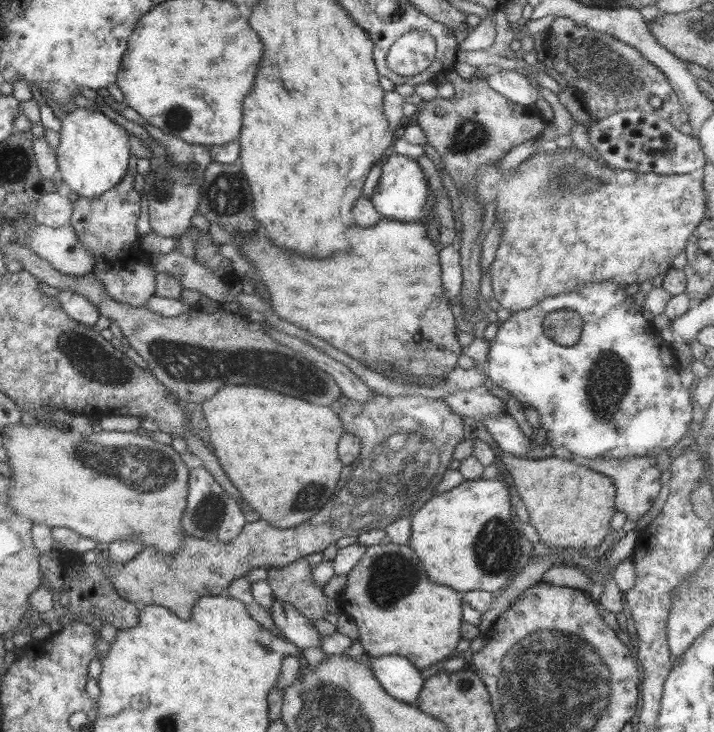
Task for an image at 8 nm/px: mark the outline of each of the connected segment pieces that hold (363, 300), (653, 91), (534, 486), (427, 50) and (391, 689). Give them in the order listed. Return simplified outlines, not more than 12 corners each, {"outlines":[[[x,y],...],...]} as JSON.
{"outlines":[[[421,223],[345,254],[229,233],[279,318],[371,369],[446,380],[462,346]],[[555,18],[545,56],[591,123],[628,109],[688,122],[632,46]],[[498,457],[541,542],[591,548],[612,480],[579,461]],[[413,29],[387,50],[387,68],[416,78],[432,67],[436,44]],[[395,654],[369,656],[373,676],[389,696],[415,705],[424,681]]]}

